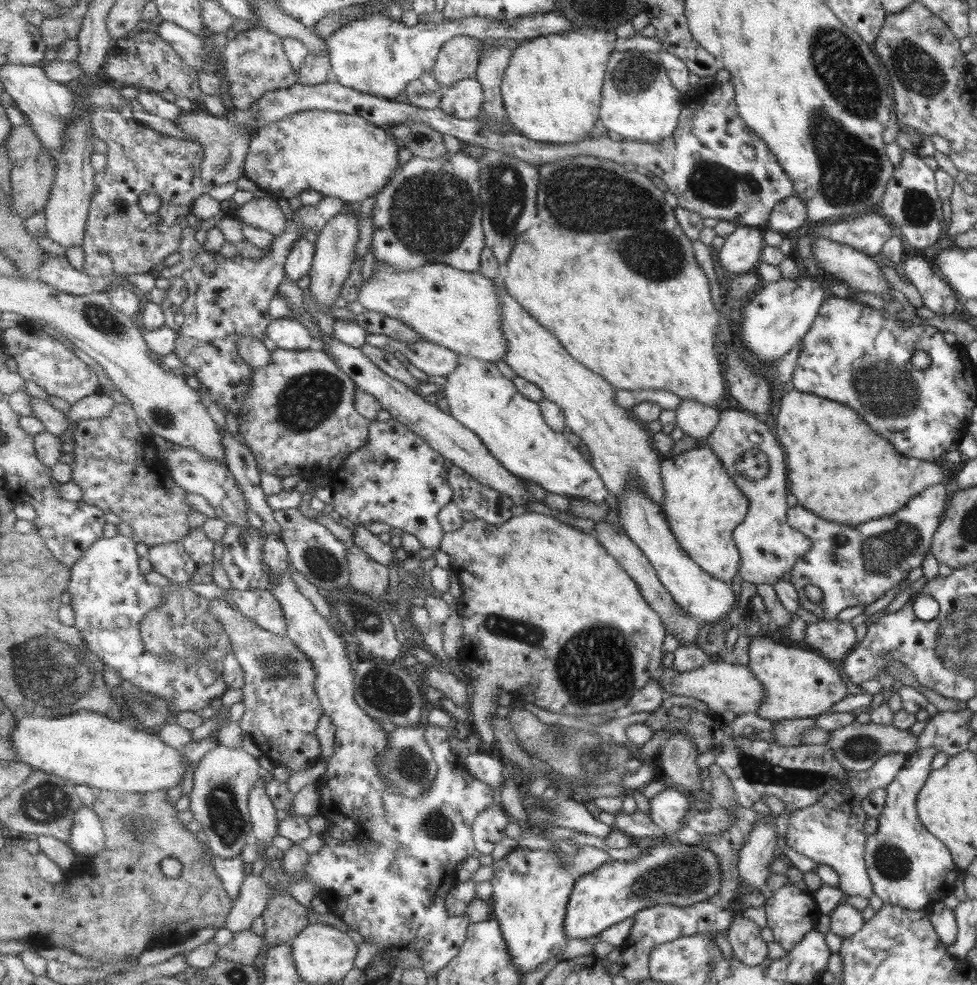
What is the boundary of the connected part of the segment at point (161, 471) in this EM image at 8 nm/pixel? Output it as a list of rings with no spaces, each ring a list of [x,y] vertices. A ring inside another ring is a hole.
[[[132,403],[117,404],[113,416],[110,419],[89,419],[78,422],[73,429],[75,445],[75,462],[70,465],[74,473],[73,480],[84,488],[84,498],[94,506],[102,510],[111,511],[124,522],[128,522],[141,541],[150,547],[183,541],[190,534],[188,516],[194,510],[186,501],[186,490],[172,473],[162,466],[158,458],[156,446],[150,436],[144,435],[138,424],[138,414]]]

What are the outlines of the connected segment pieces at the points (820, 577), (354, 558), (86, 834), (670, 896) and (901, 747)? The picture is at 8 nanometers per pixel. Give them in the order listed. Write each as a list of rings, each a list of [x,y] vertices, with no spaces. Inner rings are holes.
[[[944,484],[928,486],[892,516],[874,518],[854,528],[822,520],[798,504],[788,507],[787,524],[812,541],[810,550],[796,561],[790,571],[790,582],[798,591],[802,608],[820,619],[836,619],[844,608],[868,605],[883,597],[887,590],[904,581],[911,570],[922,567],[946,510],[946,500],[948,492]],[[807,584],[814,584],[822,590],[820,604],[810,601],[804,594]]]
[[[355,542],[348,547],[348,564],[352,570],[352,586],[374,597],[390,600],[390,568],[378,562]]]
[[[84,805],[76,811],[70,843],[80,857],[95,857],[102,849],[106,849],[105,828],[93,807]]]
[[[673,843],[650,847],[632,862],[612,862],[599,870],[583,875],[565,923],[568,940],[590,939],[637,917],[644,908],[654,906],[694,906],[716,895],[720,889],[721,871],[716,856],[699,844]]]
[[[852,721],[850,725],[838,727],[830,731],[826,746],[834,752],[840,764],[848,771],[868,770],[882,755],[889,752],[903,752],[909,756],[918,749],[918,735],[910,729],[900,729],[892,724],[876,724]]]

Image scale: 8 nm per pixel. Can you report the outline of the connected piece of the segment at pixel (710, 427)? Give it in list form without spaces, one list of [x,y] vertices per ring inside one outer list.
[[[684,399],[677,411],[677,425],[686,435],[704,440],[720,423],[721,410],[703,403]]]

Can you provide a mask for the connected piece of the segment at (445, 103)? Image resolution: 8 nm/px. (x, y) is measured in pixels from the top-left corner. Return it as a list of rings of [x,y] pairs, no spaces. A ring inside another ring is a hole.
[[[478,77],[460,80],[443,91],[441,108],[462,120],[478,118],[485,111],[484,84]]]

